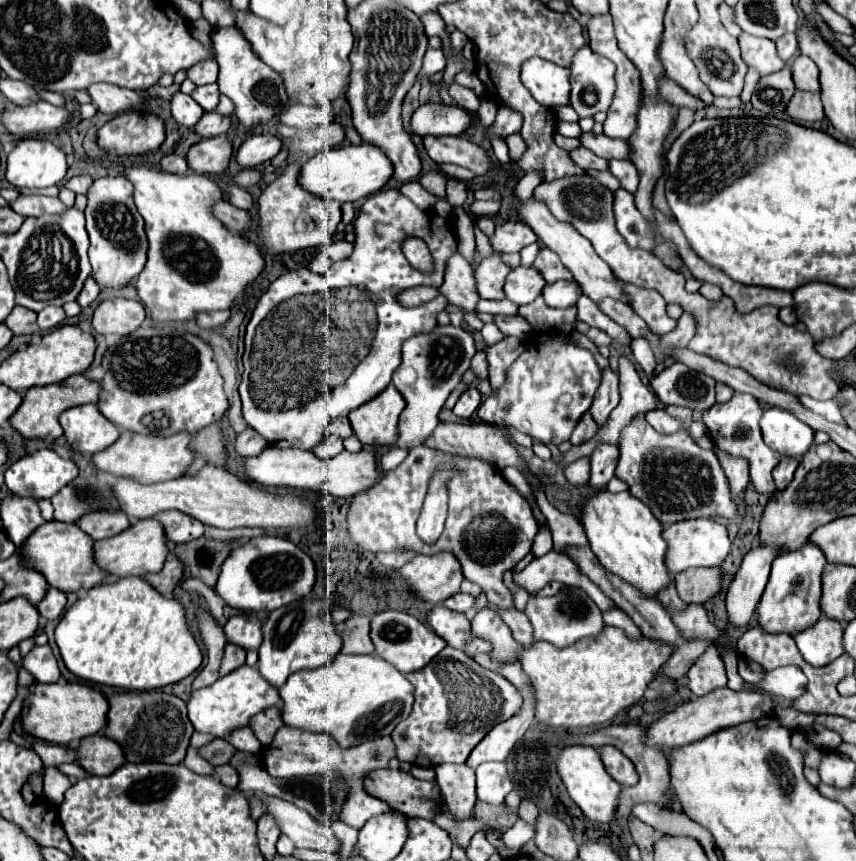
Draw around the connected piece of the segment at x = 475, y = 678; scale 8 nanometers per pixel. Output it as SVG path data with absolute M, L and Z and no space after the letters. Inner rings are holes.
M444 647L424 669L406 675L406 679L416 687L416 701L410 717L392 731L392 741L400 761L420 767L464 763L482 737L494 725L518 713L522 705L522 695L510 681L496 671L480 667L454 647Z

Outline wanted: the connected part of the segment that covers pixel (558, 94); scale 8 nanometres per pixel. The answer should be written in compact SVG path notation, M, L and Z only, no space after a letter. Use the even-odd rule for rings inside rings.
M532 57L526 61L526 89L544 107L570 105L568 69L552 61Z

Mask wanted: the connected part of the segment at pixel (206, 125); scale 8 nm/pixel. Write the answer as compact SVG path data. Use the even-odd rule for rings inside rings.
M214 111L204 113L202 119L196 123L194 131L202 137L202 139L210 139L210 137L218 137L218 135L226 135L226 131L230 129L230 117L218 115Z

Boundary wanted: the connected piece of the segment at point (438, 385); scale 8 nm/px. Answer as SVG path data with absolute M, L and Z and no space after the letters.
M436 327L428 335L414 335L402 345L402 365L396 369L392 383L402 393L406 407L400 415L398 447L418 447L438 425L438 411L452 389L460 383L474 357L474 339L468 331L456 327Z

